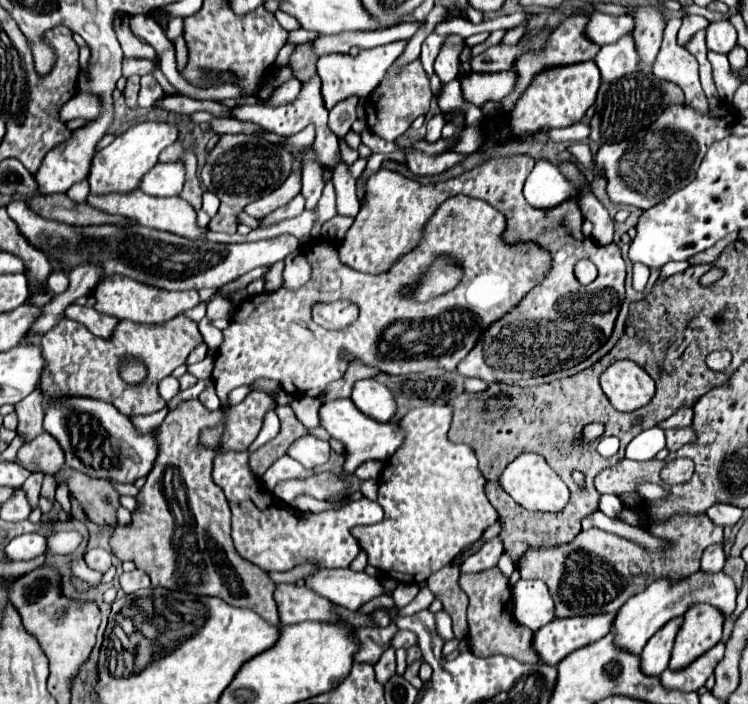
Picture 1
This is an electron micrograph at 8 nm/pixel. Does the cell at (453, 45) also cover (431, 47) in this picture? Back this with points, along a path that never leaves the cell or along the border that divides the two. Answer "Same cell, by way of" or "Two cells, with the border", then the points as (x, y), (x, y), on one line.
Two cells, with the border (435, 72), (434, 62), (436, 61), (438, 54), (440, 53), (440, 48), (443, 46), (446, 37)

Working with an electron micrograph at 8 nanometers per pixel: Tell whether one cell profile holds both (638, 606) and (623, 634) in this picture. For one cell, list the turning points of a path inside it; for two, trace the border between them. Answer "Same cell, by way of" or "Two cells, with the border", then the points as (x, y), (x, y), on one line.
Same cell, by way of (630, 628)

